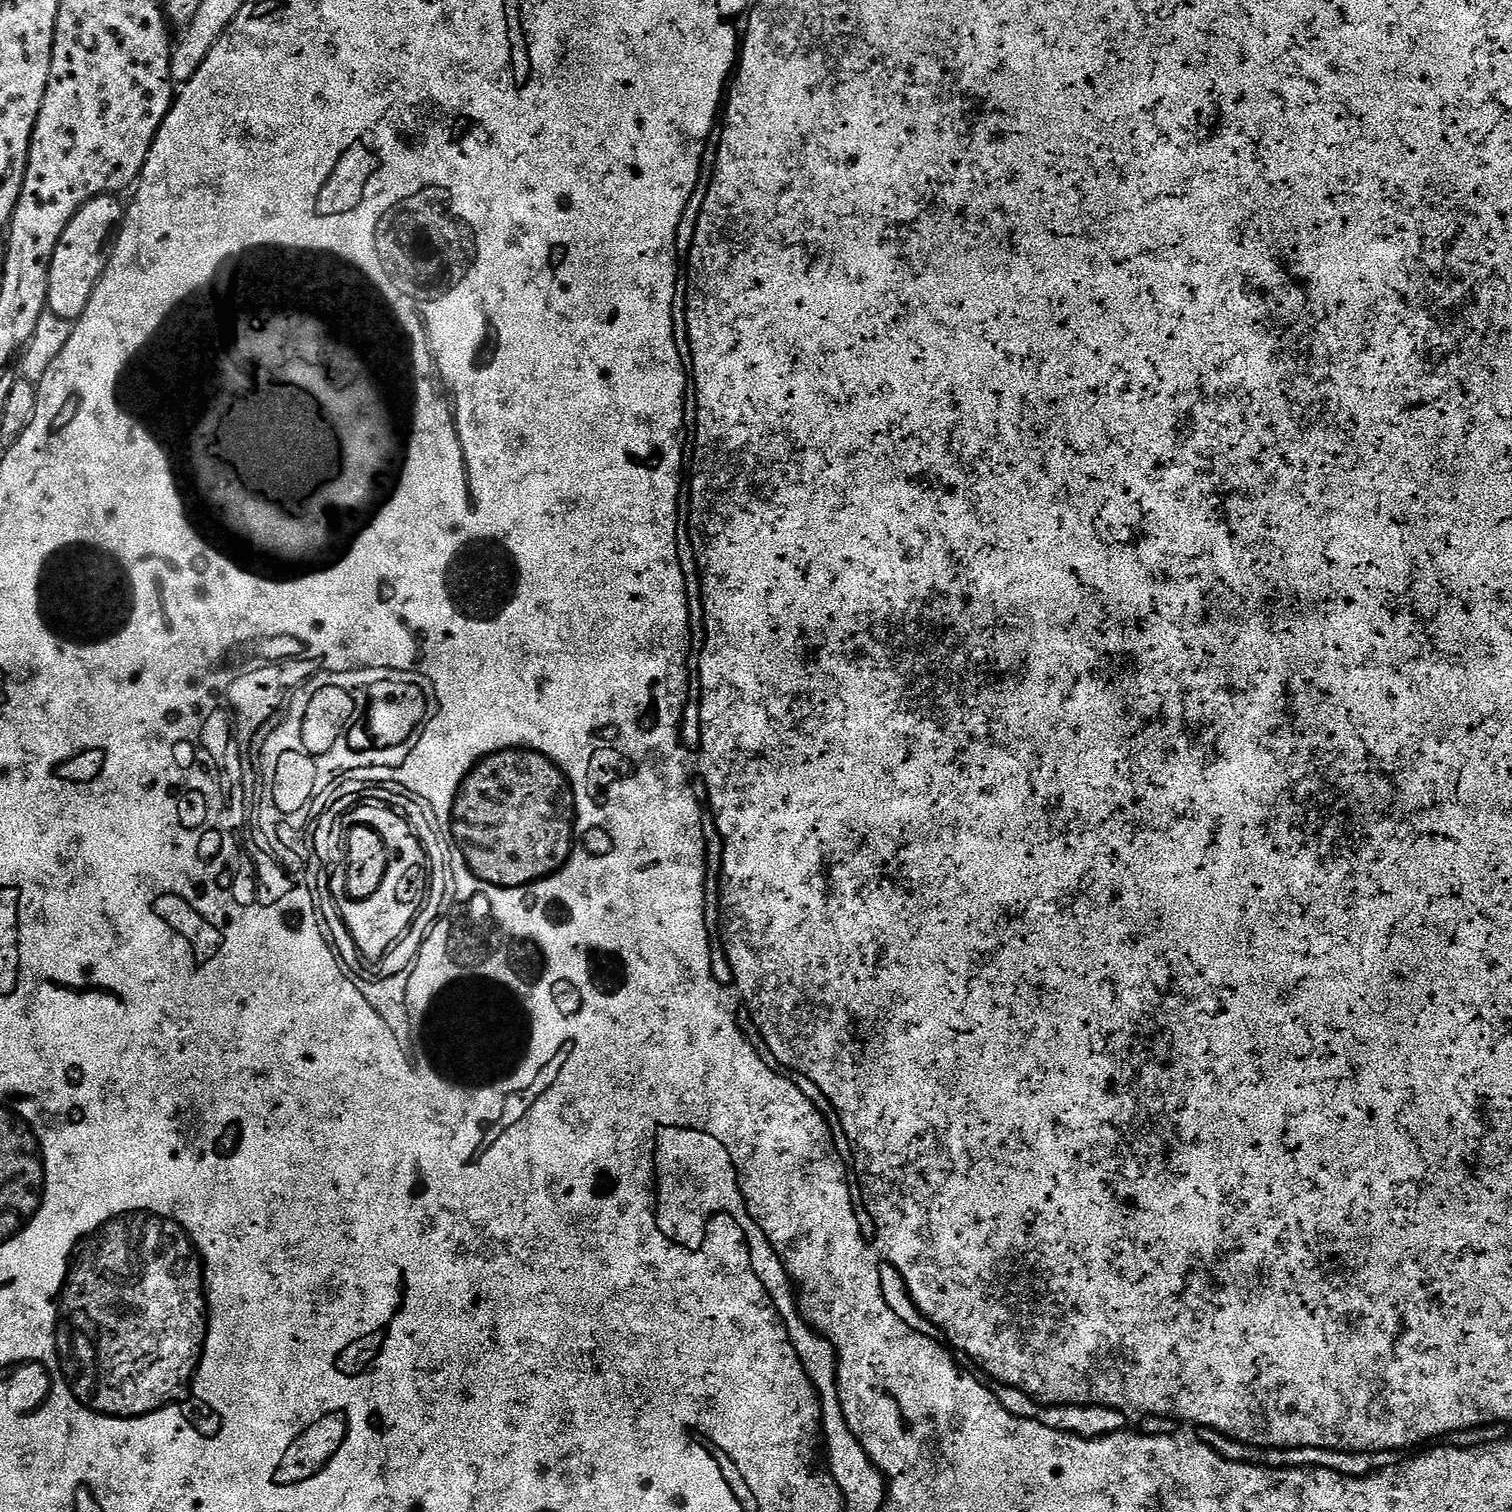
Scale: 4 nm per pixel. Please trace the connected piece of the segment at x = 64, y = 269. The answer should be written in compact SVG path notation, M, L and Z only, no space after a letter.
M109 194L86 202L86 206L82 206L82 210L70 218L70 226L62 230L62 238L58 238L58 246L50 262L48 279L47 311L53 312L58 318L75 322L86 310L106 267L106 249L124 219L126 208L123 203L120 205L120 199L119 195Z

